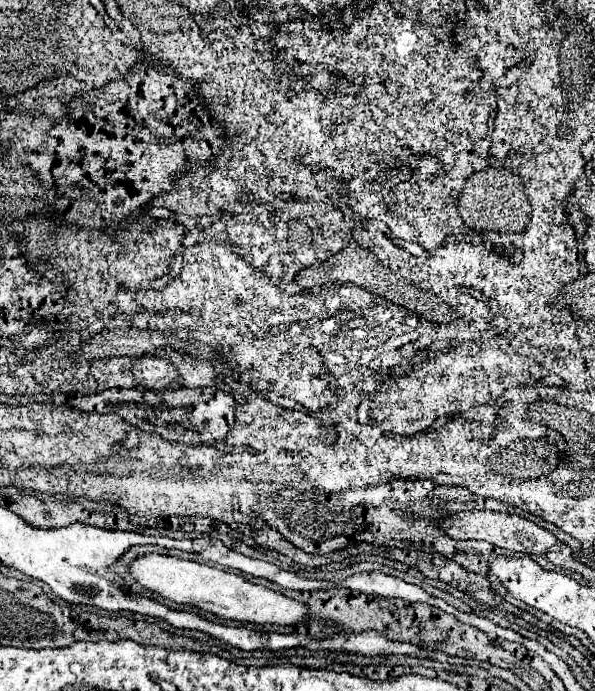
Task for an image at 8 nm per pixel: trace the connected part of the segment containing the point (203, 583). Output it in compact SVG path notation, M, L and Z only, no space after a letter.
M139 555L131 565L129 573L133 579L143 585L149 591L155 591L163 599L191 605L203 611L209 611L223 619L235 619L235 621L249 621L249 623L277 623L277 625L295 625L303 623L303 619L309 615L307 607L295 599L289 599L277 591L271 591L267 587L255 585L241 575L229 573L225 569L209 567L195 561L183 561L179 557L167 557L167 555Z

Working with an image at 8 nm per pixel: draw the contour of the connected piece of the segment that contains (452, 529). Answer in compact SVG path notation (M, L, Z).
M463 511L459 513L449 527L443 527L449 537L453 539L485 539L501 549L515 551L515 553L525 553L525 555L535 555L535 553L545 553L551 545L559 543L549 531L543 527L535 525L533 521L527 521L519 515L511 513L493 513L493 511Z

